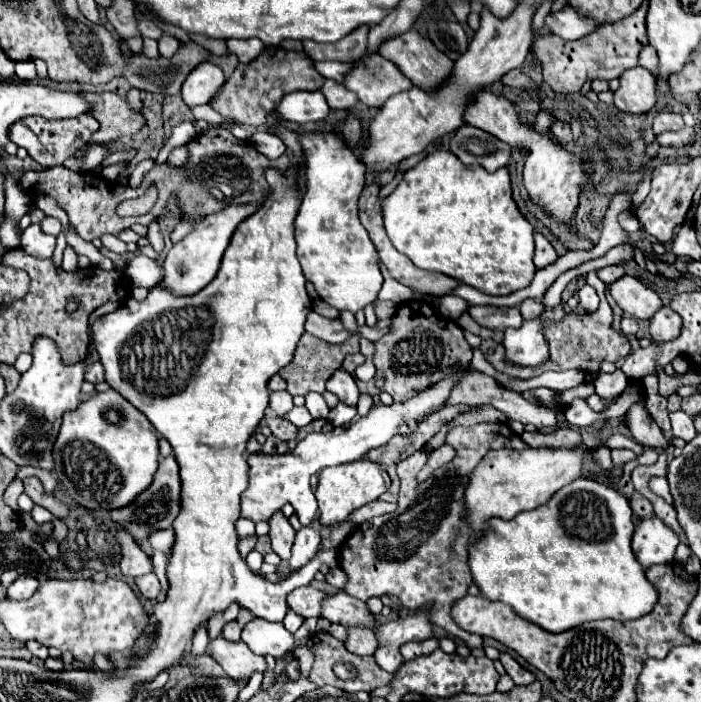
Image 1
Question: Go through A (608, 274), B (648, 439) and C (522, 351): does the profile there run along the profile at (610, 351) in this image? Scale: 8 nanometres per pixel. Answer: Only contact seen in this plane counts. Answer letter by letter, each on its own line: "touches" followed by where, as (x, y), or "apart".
A: touches (600, 278)
B: apart
C: touches (547, 344)

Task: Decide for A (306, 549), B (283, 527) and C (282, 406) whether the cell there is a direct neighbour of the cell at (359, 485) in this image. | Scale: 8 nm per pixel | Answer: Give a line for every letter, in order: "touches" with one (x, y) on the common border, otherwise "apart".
A: touches (320, 523)
B: apart
C: apart

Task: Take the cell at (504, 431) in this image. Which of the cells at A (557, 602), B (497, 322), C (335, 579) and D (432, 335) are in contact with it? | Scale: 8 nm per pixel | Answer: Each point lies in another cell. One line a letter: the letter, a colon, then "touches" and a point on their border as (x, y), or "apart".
A: touches (467, 565)
B: apart
C: touches (345, 574)
D: apart

